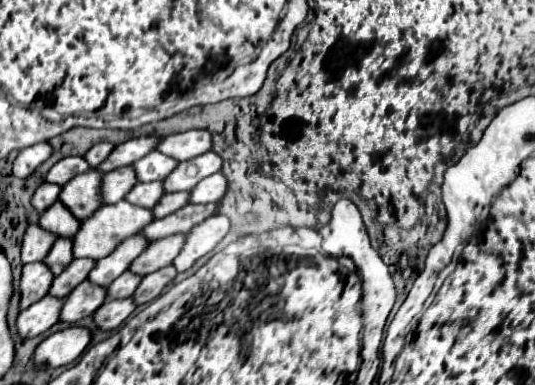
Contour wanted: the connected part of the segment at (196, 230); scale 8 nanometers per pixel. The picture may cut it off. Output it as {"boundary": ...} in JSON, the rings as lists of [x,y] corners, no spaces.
{"boundary":[[[223,215],[207,217],[201,225],[195,225],[187,235],[183,249],[173,259],[173,267],[177,271],[187,271],[199,257],[207,255],[229,231],[229,219]]]}

